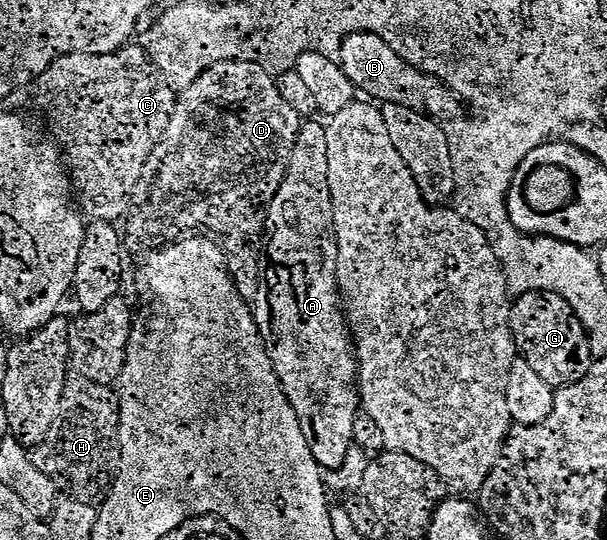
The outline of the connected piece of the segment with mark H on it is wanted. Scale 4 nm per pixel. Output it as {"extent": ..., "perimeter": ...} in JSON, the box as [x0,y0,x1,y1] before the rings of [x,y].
{"extent":[31,375,121,505],"perimeter":[[[70,375],[65,383],[61,411],[57,420],[51,426],[48,438],[43,443],[32,449],[31,455],[35,466],[43,470],[43,474],[53,477],[62,489],[70,493],[72,499],[82,500],[84,504],[100,505],[108,491],[113,487],[113,482],[121,463],[121,402],[115,398],[105,384],[92,380],[89,376]]]}

